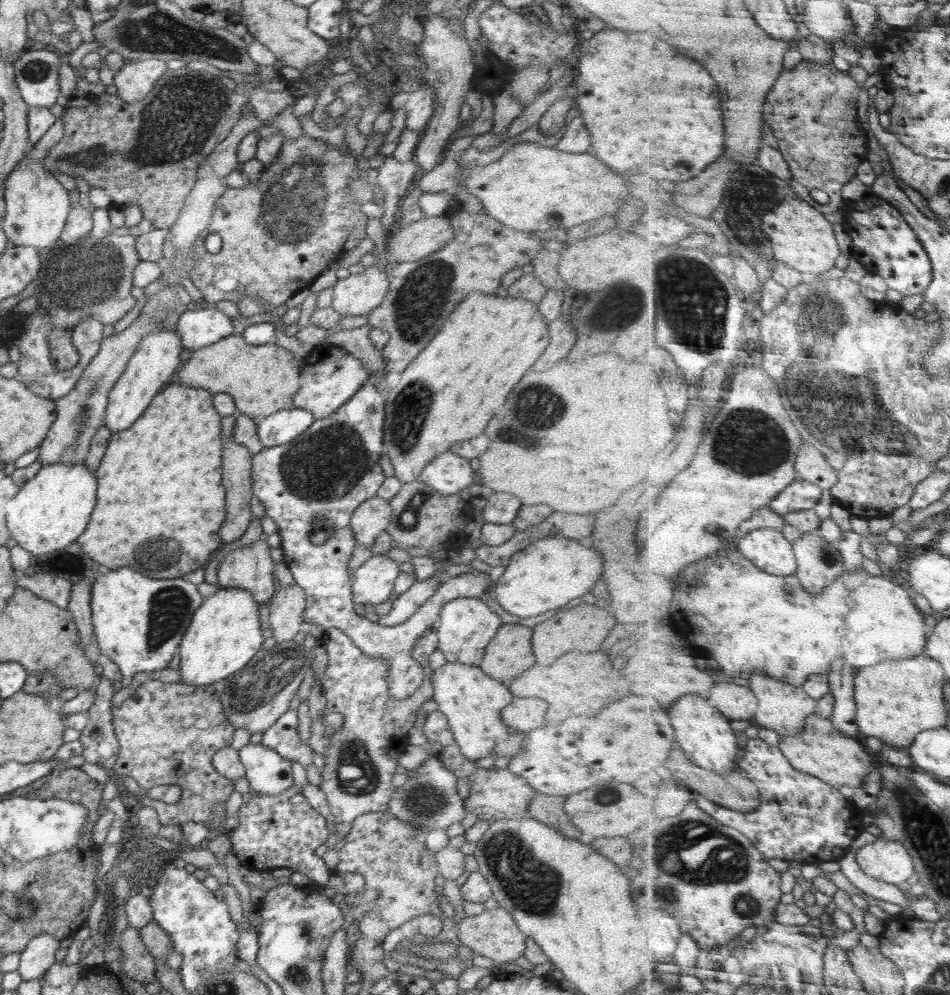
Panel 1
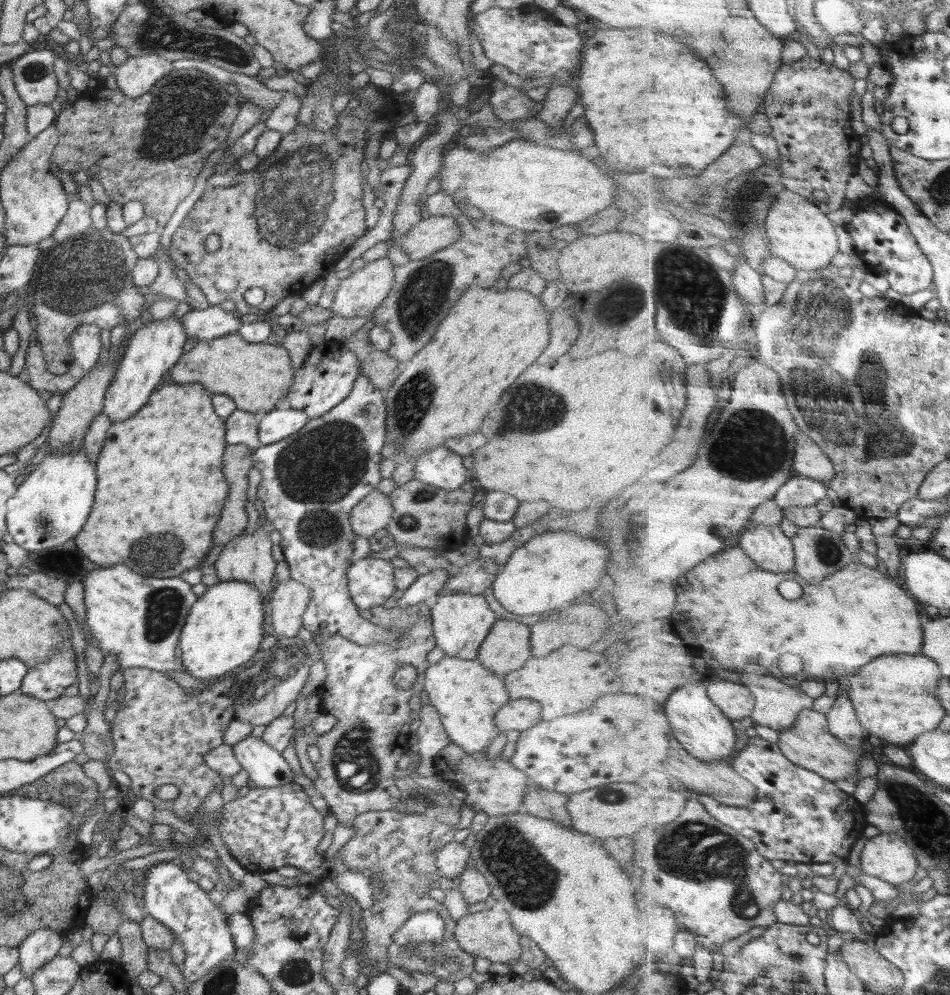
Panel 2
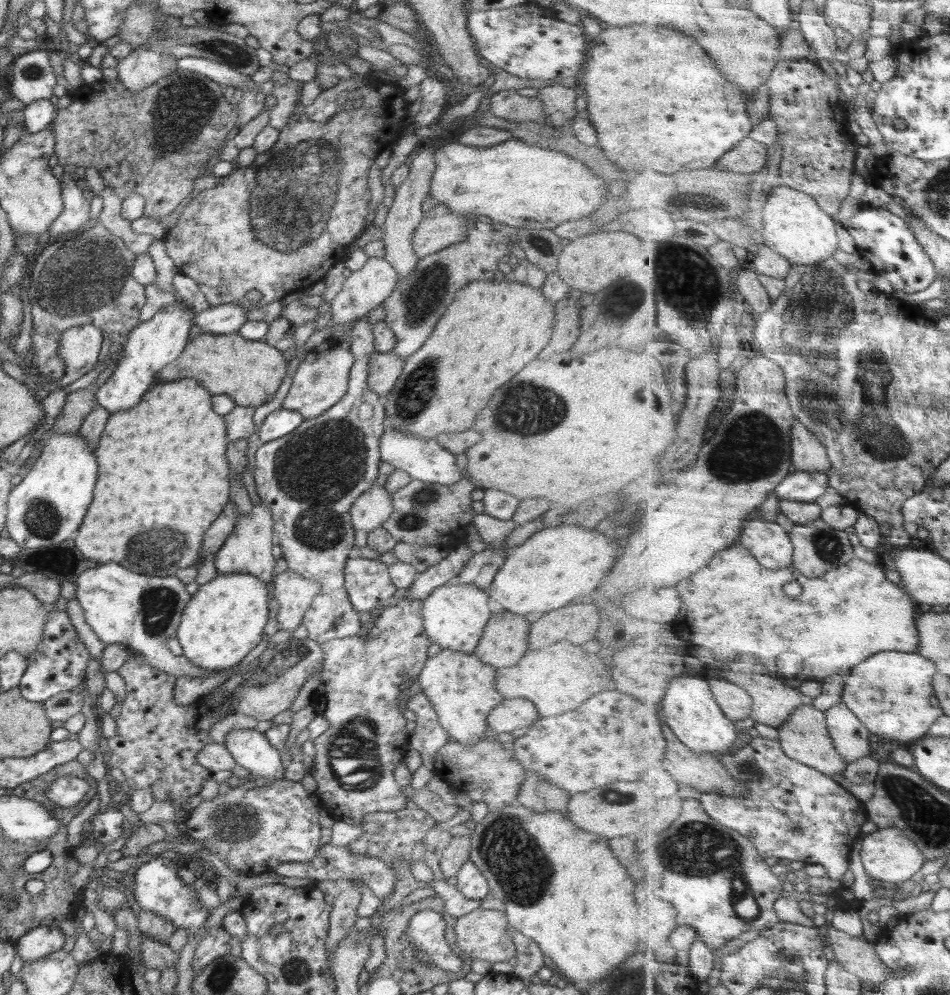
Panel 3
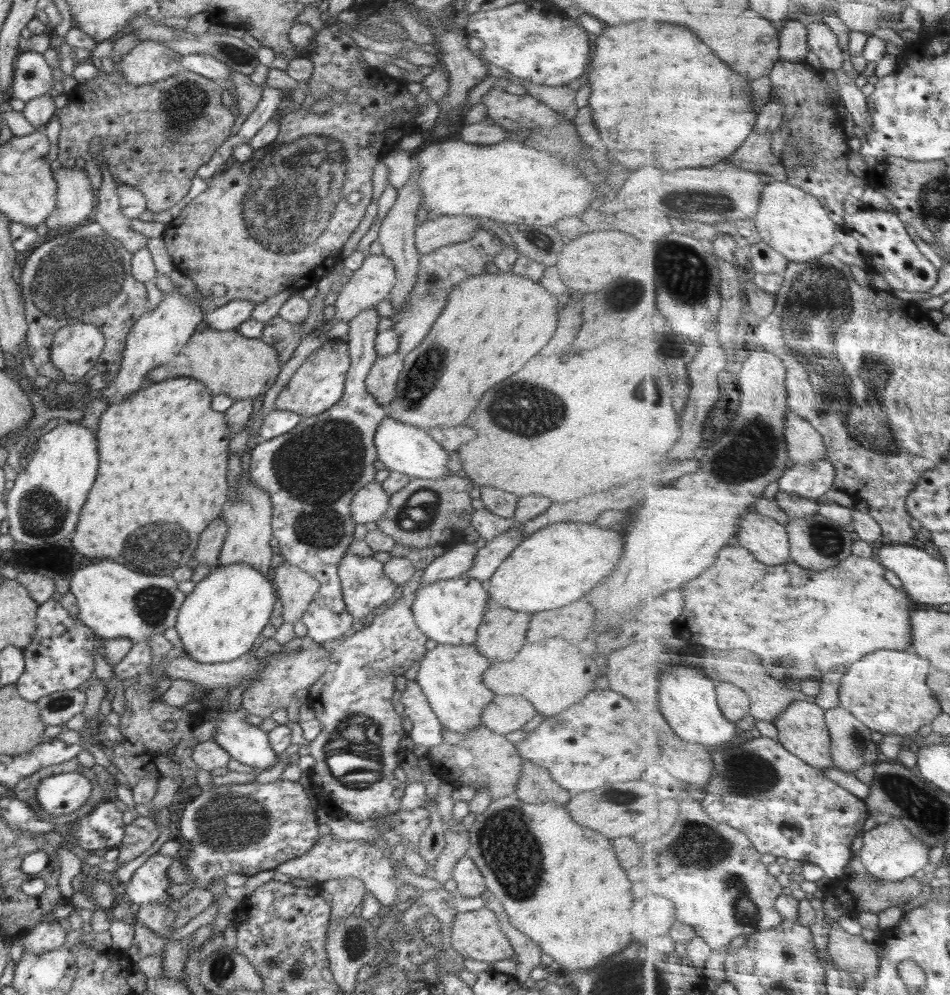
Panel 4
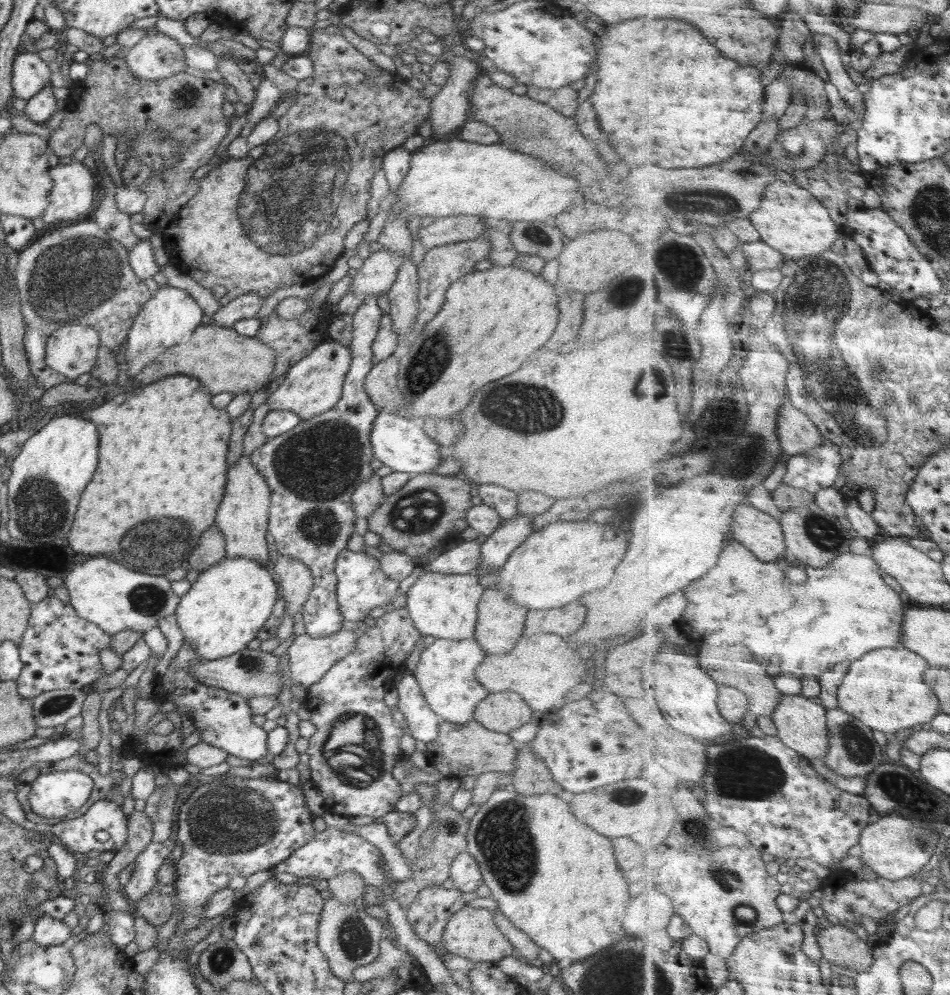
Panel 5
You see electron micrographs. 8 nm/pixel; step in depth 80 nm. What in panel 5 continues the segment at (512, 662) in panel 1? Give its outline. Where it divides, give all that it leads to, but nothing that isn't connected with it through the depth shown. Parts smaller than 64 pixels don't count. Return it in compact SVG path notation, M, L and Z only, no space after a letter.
M488 587L478 603L474 638L486 654L510 652L523 636L526 607L514 604L504 591Z

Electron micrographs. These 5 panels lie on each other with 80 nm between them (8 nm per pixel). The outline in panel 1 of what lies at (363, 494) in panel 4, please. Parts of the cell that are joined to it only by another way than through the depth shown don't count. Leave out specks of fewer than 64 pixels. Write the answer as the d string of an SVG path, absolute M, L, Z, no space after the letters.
M377 495L358 505L350 519L351 529L358 544L371 550L380 532L391 523L392 507L389 500Z

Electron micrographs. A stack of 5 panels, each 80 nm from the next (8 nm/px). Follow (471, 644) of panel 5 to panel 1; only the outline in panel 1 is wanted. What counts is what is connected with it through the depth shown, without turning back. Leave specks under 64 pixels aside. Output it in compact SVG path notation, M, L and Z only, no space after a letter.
M446 661L442 668L433 670L431 688L438 711L446 715L455 745L463 756L477 761L496 753L496 758L506 757L510 760L522 752L527 733L510 728L501 719L502 709L514 697L506 684L493 679L479 666Z

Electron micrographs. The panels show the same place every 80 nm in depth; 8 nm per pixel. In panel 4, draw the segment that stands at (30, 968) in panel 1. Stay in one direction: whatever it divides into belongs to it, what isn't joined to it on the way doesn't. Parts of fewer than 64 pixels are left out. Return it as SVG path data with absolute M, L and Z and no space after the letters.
M59 920L42 921L22 937L24 953L43 953L59 949L66 943L66 934Z

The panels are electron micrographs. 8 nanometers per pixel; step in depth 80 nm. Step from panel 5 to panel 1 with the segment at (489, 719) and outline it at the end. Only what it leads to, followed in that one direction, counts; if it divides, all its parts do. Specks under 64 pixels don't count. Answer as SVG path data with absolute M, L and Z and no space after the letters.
M516 696L502 709L501 719L510 728L527 733L528 730L540 728L546 722L546 716L544 716L546 710L548 710L548 704L544 700Z

